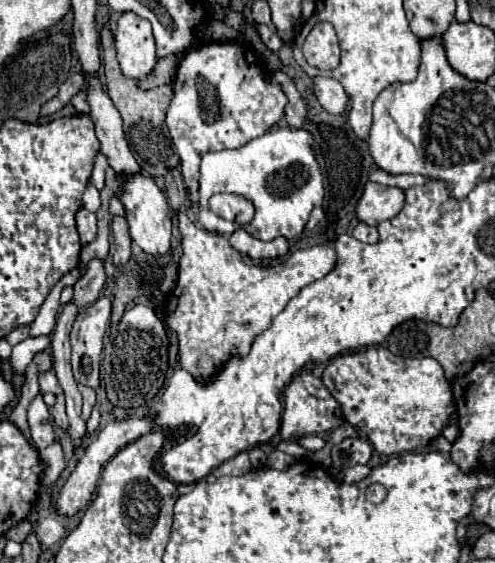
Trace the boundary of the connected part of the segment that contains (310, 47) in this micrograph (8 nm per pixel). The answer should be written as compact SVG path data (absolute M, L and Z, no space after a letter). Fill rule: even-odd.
M318 23L304 41L304 57L312 67L320 71L336 69L340 63L340 47L330 23Z

